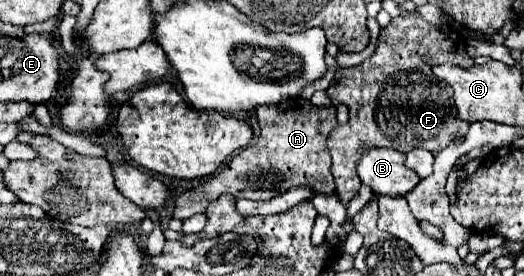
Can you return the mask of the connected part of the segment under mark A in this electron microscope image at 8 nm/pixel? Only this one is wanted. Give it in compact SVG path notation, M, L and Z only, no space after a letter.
M297 96L271 106L257 108L259 136L249 148L237 152L217 174L193 190L183 192L173 210L173 218L185 220L197 212L203 212L209 202L221 194L235 194L235 198L267 200L291 186L315 186L321 194L333 194L335 184L331 176L331 154L325 146L327 134L337 126L335 106L317 108L309 100Z

